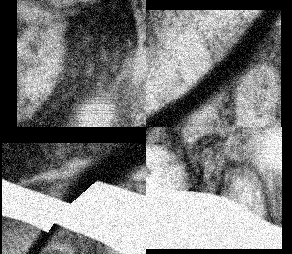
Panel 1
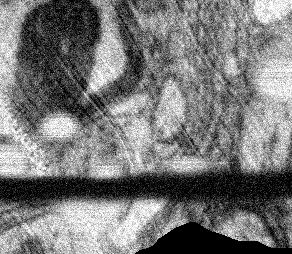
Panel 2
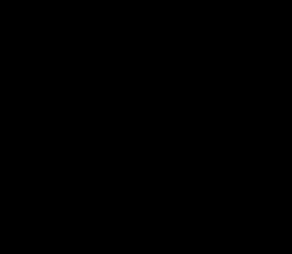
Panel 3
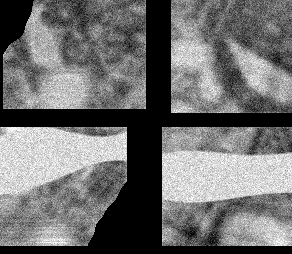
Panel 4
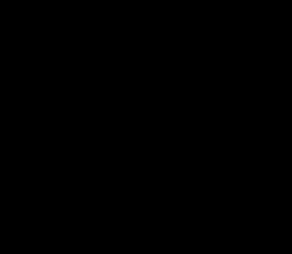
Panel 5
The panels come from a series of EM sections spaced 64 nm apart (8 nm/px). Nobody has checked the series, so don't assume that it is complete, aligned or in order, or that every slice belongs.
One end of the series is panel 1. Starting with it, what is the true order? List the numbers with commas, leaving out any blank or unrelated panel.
1, 4, 2

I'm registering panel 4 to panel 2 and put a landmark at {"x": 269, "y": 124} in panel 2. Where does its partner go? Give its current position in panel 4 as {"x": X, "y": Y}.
{"x": 275, "y": 240}

